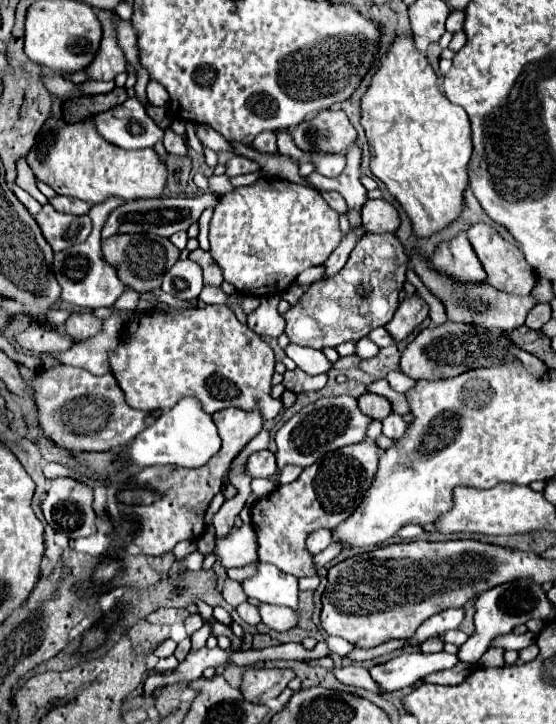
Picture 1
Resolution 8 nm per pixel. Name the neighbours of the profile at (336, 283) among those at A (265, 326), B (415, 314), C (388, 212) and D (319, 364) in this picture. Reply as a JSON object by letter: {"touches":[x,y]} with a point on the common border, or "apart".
{"A":{"touches":[284,323]},"B":{"touches":[395,311]},"C":{"touches":[380,233]},"D":{"touches":[307,346]}}

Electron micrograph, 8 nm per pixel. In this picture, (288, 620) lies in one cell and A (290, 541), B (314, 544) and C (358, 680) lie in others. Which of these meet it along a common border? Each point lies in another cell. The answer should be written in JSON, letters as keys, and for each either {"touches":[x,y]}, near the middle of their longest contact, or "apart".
{"A":"apart","B":"apart","C":"apart"}

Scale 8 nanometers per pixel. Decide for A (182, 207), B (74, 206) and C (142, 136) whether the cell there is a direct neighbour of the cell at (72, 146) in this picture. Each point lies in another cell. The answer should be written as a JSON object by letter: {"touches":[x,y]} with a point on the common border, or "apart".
{"A":{"touches":[143,198]},"B":{"touches":[75,197]},"C":{"touches":[114,143]}}

